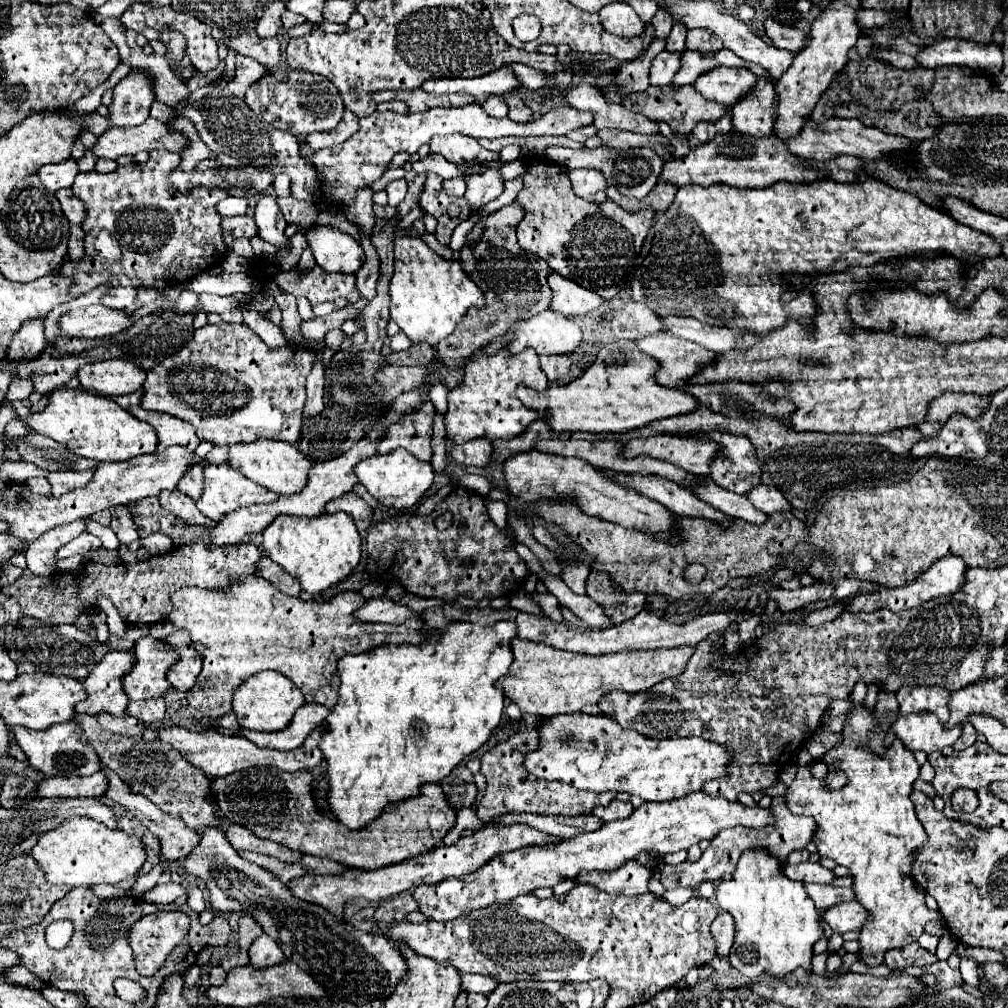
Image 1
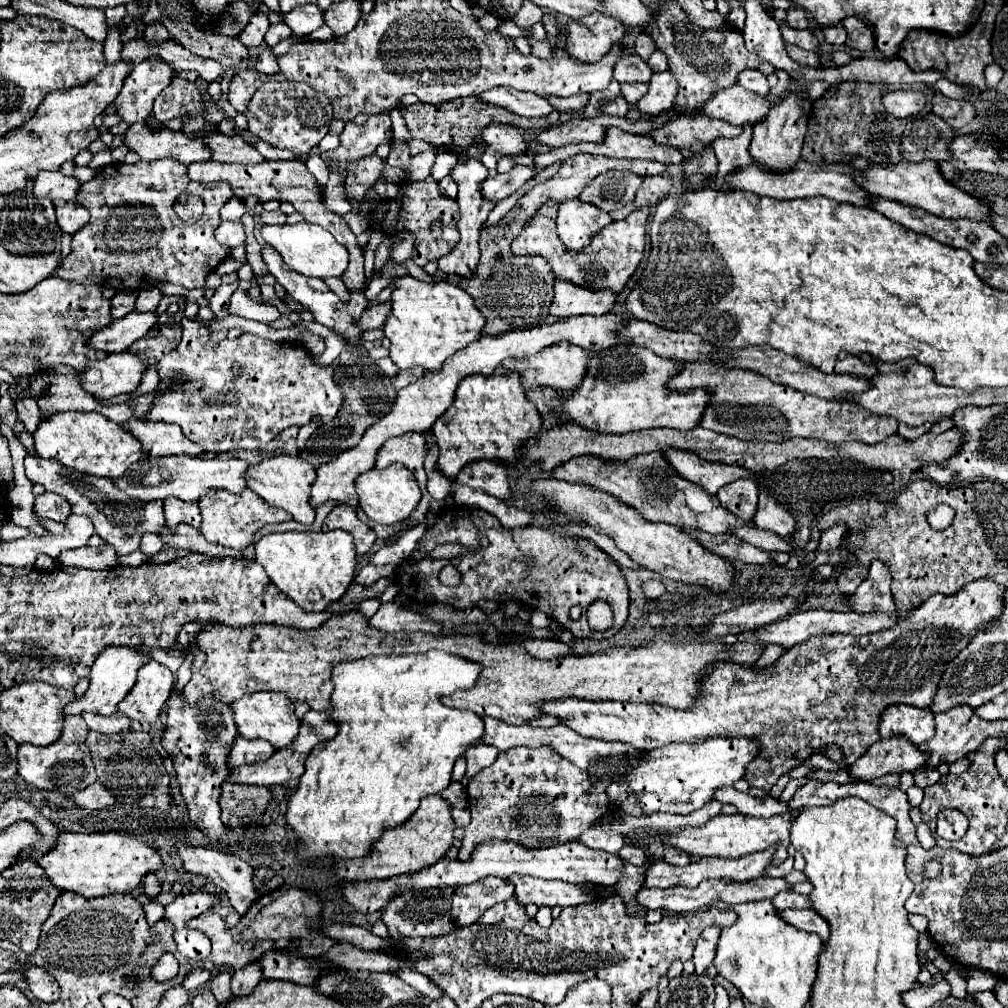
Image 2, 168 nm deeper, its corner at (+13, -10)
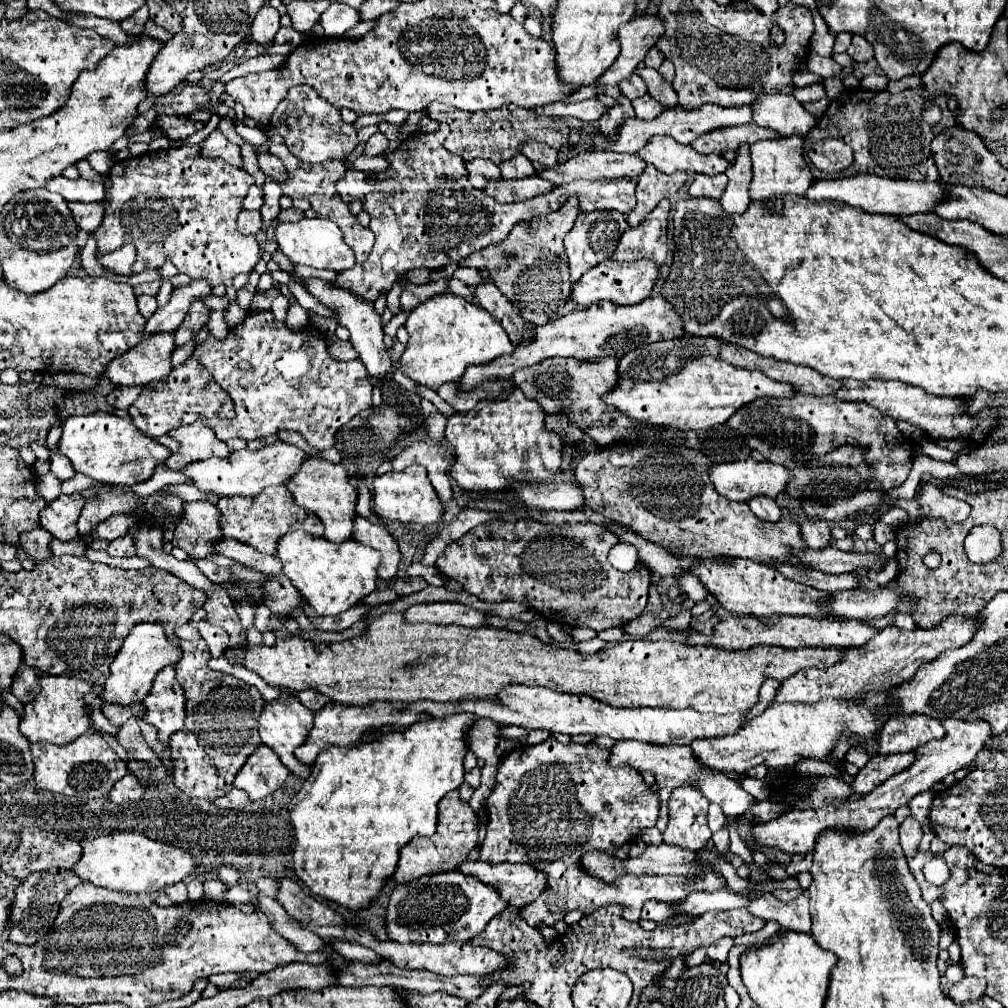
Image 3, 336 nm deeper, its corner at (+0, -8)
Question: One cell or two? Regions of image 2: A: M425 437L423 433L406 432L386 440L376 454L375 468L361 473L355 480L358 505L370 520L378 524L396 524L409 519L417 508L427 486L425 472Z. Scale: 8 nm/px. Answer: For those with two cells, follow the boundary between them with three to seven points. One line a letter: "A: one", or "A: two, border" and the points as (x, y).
A: two, border (375, 467), (383, 468), (392, 462), (402, 463), (413, 474), (421, 490)

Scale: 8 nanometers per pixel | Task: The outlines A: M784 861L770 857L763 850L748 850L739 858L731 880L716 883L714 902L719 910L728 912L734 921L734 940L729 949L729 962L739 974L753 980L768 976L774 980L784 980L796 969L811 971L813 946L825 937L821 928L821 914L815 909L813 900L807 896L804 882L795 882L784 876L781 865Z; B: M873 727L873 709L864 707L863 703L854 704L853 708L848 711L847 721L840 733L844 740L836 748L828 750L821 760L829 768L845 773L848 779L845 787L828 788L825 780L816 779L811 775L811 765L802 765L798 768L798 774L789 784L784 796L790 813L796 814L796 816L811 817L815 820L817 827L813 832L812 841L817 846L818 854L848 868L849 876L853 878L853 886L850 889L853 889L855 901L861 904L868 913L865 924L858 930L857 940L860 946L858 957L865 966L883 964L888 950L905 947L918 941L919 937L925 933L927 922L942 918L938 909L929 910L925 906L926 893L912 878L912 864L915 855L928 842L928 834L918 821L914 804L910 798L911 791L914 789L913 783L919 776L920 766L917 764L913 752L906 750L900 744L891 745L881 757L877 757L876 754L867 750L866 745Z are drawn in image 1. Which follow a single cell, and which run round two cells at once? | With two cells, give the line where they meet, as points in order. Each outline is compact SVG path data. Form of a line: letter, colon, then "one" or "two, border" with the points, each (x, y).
A: one
B: one

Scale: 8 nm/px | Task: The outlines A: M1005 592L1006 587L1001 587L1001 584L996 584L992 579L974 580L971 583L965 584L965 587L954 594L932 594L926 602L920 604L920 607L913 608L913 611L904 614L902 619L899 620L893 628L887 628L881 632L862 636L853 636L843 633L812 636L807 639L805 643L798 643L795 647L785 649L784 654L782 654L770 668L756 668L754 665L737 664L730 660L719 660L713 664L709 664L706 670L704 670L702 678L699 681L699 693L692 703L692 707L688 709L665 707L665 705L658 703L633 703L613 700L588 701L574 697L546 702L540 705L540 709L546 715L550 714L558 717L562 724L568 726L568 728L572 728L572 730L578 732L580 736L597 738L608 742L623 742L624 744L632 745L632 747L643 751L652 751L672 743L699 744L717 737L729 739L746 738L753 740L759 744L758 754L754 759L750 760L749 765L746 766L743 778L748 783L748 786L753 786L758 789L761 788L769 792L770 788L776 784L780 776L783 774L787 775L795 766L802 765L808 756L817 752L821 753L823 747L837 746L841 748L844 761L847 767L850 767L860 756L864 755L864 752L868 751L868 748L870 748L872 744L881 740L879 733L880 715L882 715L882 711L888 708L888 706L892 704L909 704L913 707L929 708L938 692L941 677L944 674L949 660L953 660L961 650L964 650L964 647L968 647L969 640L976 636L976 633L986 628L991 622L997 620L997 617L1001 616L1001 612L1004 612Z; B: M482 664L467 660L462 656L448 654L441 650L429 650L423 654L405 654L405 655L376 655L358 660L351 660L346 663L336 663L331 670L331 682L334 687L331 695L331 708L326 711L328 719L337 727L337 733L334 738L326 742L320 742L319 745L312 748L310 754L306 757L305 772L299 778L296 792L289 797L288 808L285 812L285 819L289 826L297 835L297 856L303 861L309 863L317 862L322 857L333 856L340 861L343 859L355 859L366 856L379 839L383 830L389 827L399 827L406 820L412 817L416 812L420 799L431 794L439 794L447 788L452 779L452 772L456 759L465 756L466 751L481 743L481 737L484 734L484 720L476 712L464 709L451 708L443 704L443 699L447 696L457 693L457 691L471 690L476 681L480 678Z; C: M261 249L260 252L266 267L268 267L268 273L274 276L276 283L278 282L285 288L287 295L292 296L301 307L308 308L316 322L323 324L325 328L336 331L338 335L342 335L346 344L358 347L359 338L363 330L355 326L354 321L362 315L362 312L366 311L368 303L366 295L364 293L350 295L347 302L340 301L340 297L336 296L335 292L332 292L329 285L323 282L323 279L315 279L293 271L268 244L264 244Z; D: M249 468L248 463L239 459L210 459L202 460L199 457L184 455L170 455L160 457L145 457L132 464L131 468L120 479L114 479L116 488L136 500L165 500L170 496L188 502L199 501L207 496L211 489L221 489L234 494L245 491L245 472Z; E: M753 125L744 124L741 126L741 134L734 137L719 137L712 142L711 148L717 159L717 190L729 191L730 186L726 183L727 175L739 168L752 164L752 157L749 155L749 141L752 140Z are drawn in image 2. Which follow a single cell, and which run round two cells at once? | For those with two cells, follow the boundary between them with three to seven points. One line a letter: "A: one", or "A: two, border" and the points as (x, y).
A: one
B: one
C: one
D: one
E: one

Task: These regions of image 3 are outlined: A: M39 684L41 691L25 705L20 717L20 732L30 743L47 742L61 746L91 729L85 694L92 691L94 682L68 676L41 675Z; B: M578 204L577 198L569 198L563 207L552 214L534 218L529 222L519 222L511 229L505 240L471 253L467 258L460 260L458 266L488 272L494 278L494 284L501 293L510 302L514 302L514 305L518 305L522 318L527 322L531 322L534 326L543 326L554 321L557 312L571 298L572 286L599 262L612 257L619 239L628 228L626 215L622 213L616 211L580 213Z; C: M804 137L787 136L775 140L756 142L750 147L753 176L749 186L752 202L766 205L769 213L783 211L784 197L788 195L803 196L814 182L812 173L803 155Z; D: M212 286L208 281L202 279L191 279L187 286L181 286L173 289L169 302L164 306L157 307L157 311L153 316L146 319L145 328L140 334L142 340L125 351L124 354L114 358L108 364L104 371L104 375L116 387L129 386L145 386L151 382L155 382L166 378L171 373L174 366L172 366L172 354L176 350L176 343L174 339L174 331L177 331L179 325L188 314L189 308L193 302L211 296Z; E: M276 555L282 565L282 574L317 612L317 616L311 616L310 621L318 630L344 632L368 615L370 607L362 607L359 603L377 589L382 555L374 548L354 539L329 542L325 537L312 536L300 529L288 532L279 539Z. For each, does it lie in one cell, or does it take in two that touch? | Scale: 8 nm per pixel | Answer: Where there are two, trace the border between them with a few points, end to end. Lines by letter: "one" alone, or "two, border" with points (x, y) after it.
A: one
B: two, border (579, 212), (574, 219), (572, 227), (563, 238), (571, 287)
C: one
D: two, border (172, 332), (151, 333), (142, 337)
E: two, border (358, 604), (353, 605), (336, 616), (317, 616)

